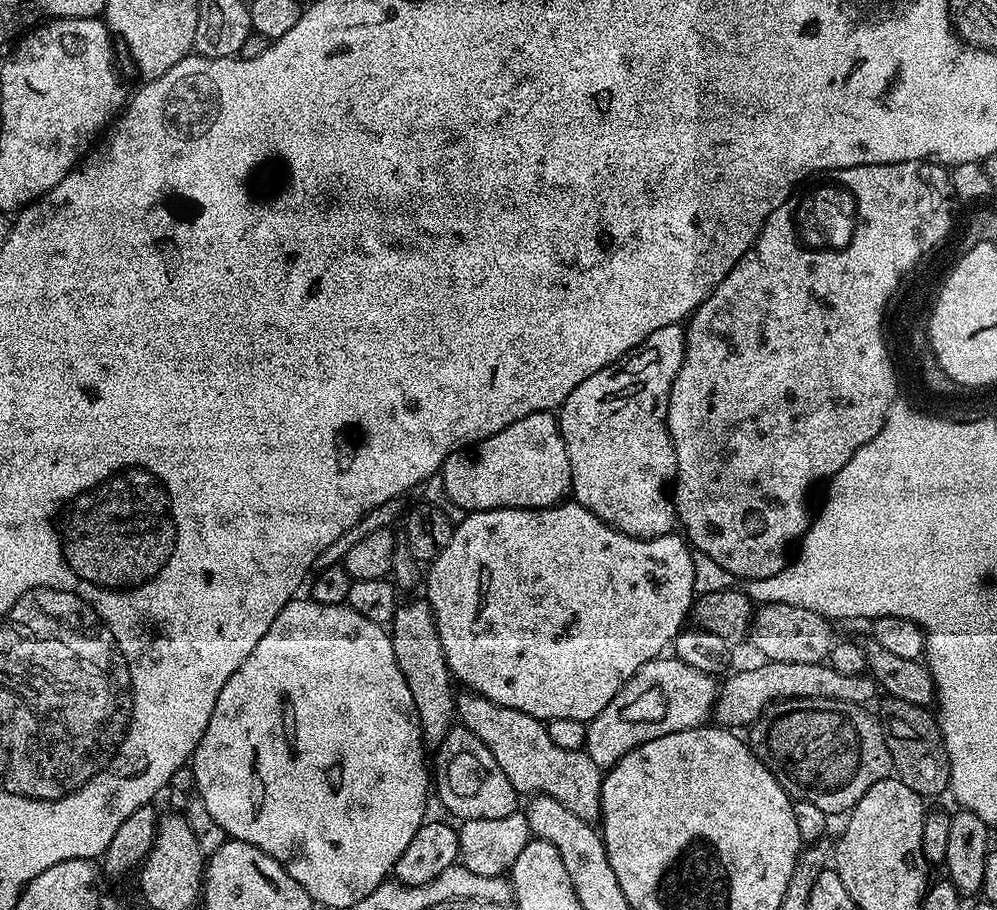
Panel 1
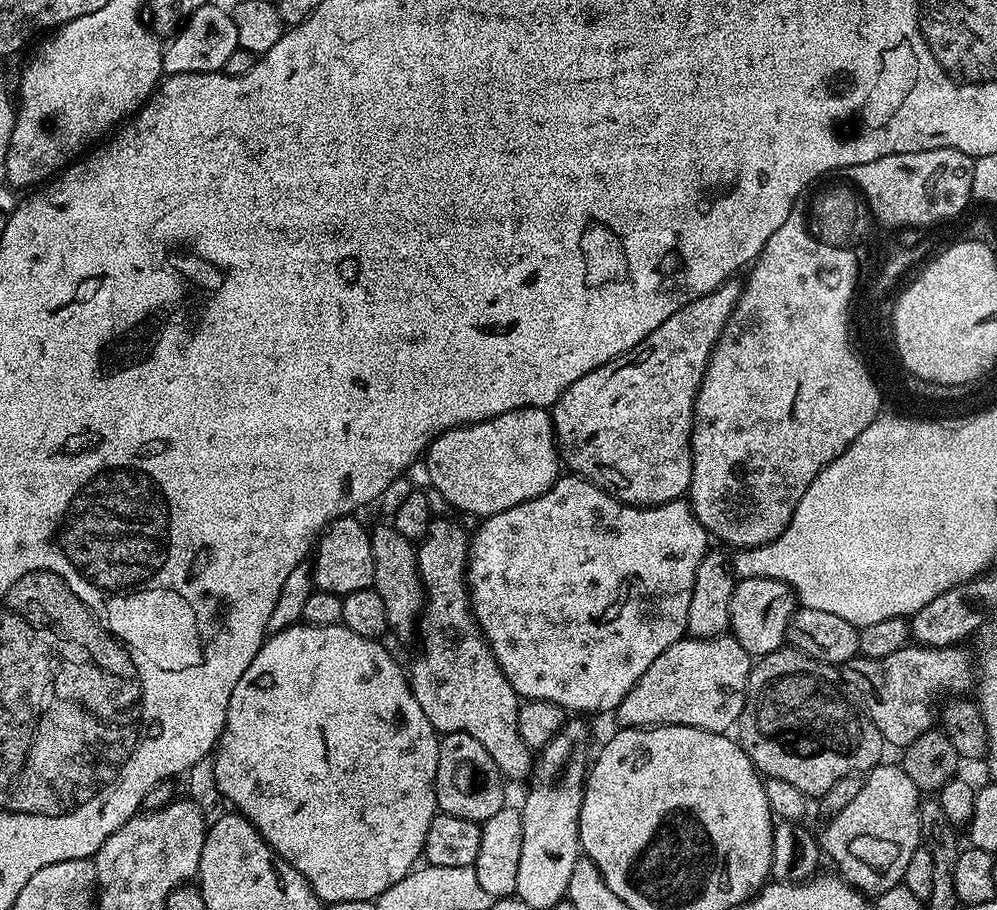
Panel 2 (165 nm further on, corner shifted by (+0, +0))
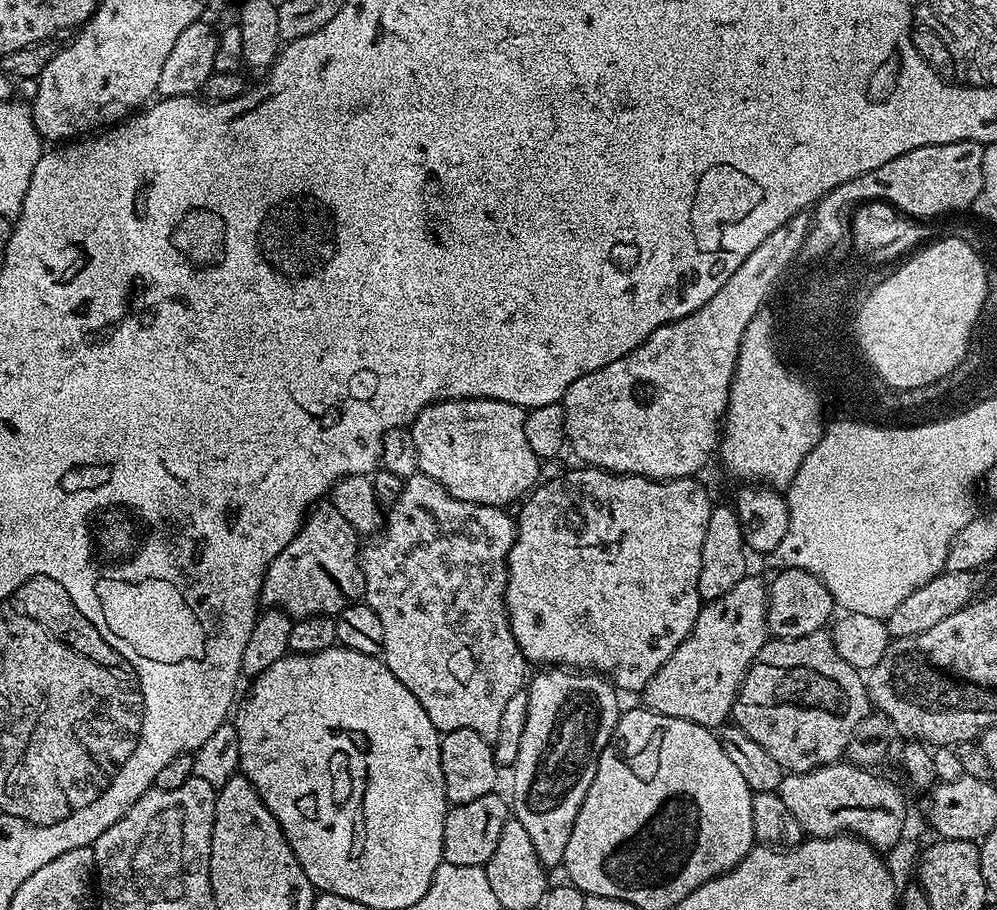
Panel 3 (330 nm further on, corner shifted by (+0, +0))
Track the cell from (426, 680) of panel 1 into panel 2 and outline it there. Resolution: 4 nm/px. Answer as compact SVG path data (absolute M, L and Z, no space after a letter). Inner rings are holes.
M380 522L370 532L370 554L374 554L374 578L376 593L386 602L386 618L391 635L400 640L415 637L418 621L424 611L424 584L420 580L420 571L416 565L416 548L413 541L407 540L390 522Z

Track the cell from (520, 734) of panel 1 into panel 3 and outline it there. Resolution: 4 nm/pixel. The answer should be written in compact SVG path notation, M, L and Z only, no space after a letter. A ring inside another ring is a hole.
M423 474L409 476L404 480L402 494L398 494L396 501L387 509L384 527L360 550L360 569L364 575L363 603L371 606L378 614L378 618L382 618L382 631L386 638L382 653L384 665L391 670L394 678L398 678L398 682L402 682L402 686L406 686L406 690L410 690L410 694L414 694L414 698L418 698L418 702L422 702L426 718L434 722L436 731L441 734L454 730L474 730L474 734L482 734L482 738L495 742L498 730L502 727L502 713L506 701L512 695L525 691L526 688L530 665L510 630L510 618L504 597L508 585L508 552L512 548L512 543L516 541L516 520L508 517L506 513L504 508L462 502L429 476Z

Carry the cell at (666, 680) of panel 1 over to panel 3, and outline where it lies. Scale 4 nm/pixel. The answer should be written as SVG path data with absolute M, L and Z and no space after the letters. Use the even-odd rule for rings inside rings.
M749 574L734 590L701 607L690 634L644 688L643 707L670 718L689 720L709 730L719 729L725 723L723 720L731 717L740 683L769 636L768 590L765 581Z

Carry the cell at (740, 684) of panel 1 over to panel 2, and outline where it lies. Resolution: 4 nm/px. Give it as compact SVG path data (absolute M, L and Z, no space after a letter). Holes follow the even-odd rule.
M905 646L902 650L894 650L894 654L886 654L886 658L866 658L858 654L852 660L839 665L839 669L845 685L860 695L859 703L882 734L885 745L892 747L893 744L897 750L907 748L910 742L914 742L914 738L933 731L935 724L932 723L935 720L937 723L938 720L938 705L945 697L949 694L968 694L974 688L974 656L969 649L967 652L964 646L951 648Z

